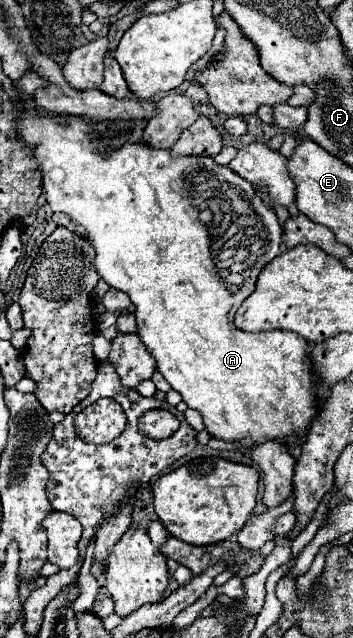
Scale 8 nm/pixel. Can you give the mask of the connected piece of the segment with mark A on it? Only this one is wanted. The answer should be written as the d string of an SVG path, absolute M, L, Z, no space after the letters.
M35 72L25 74L19 80L17 92L23 102L21 118L19 118L19 136L27 140L27 144L35 144L35 160L39 162L41 174L43 174L43 188L47 196L47 204L51 206L53 212L63 212L71 216L79 226L83 226L89 234L89 242L97 250L95 256L95 270L99 276L113 288L123 290L129 294L131 302L135 304L135 320L139 326L139 338L147 346L147 350L153 354L157 360L157 370L163 374L163 378L171 384L173 390L177 390L183 400L187 402L189 408L197 410L203 416L205 430L209 436L225 440L225 442L237 442L241 444L241 450L251 452L257 444L263 444L267 440L275 440L279 444L287 444L289 436L303 436L309 432L313 420L319 414L319 402L315 400L315 376L311 376L311 358L307 356L307 346L309 342L303 340L303 336L283 332L283 330L273 330L273 332L243 332L237 330L233 324L235 312L242 302L255 290L255 282L259 272L267 262L271 262L279 252L281 252L281 226L277 222L277 216L271 208L267 208L255 194L253 184L243 180L239 174L231 172L227 166L219 166L213 162L209 156L187 156L187 158L173 158L169 150L157 150L147 144L127 144L121 150L111 150L111 148L97 148L97 136L91 126L91 122L83 118L69 116L69 124L63 126L55 120L49 120L49 112L35 108L35 102L31 100L31 94L43 86L43 78L37 76Z

